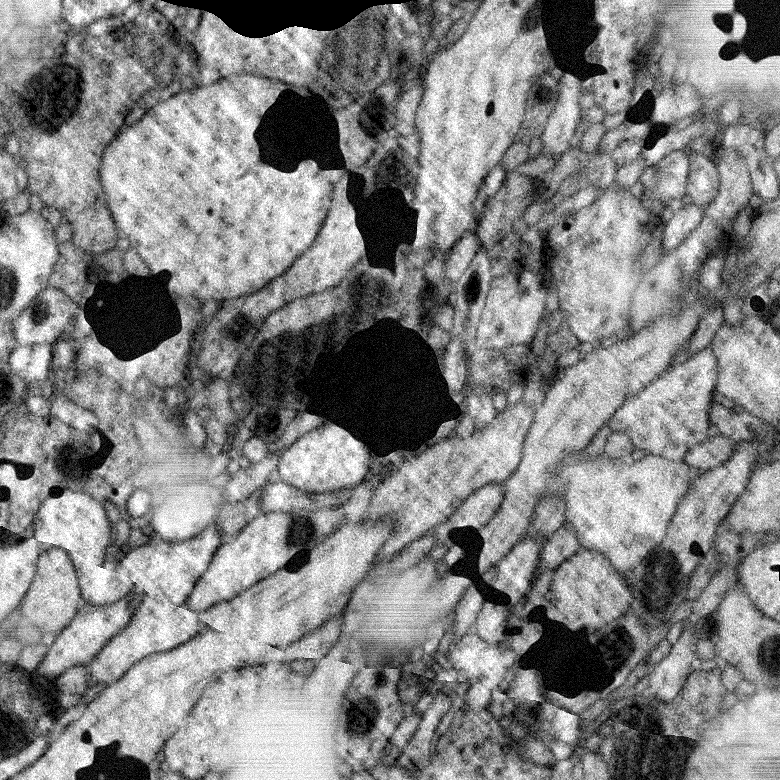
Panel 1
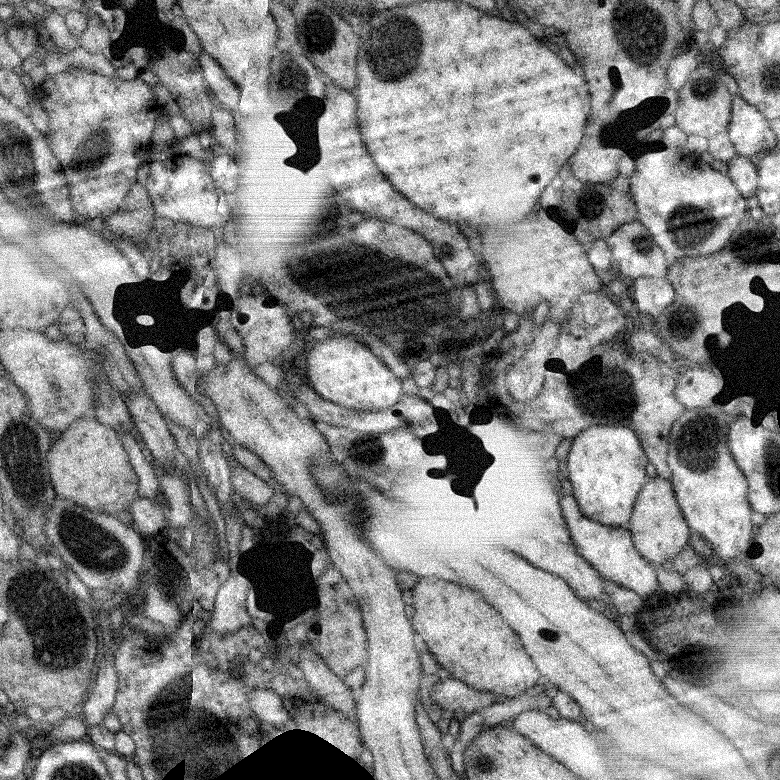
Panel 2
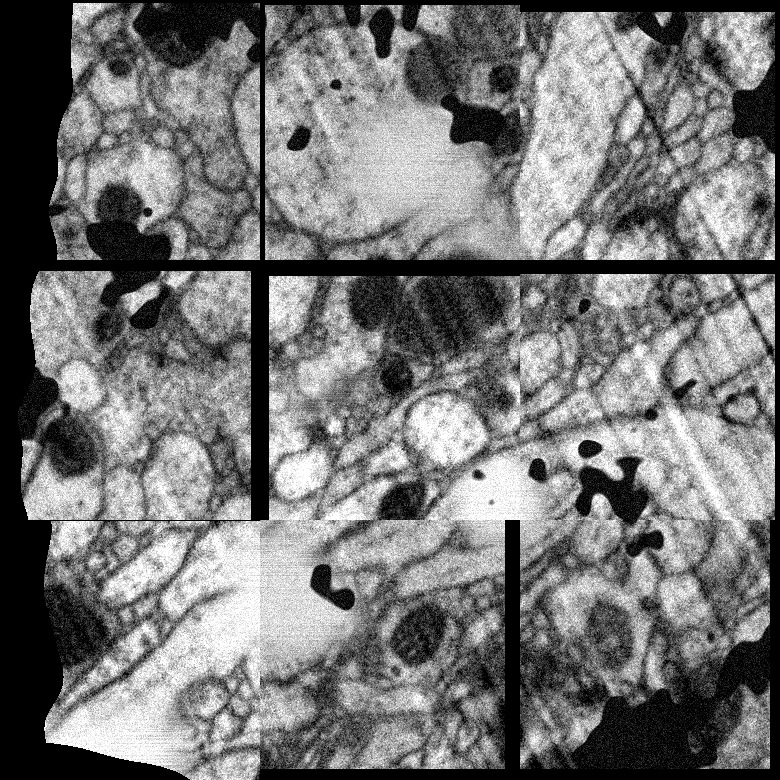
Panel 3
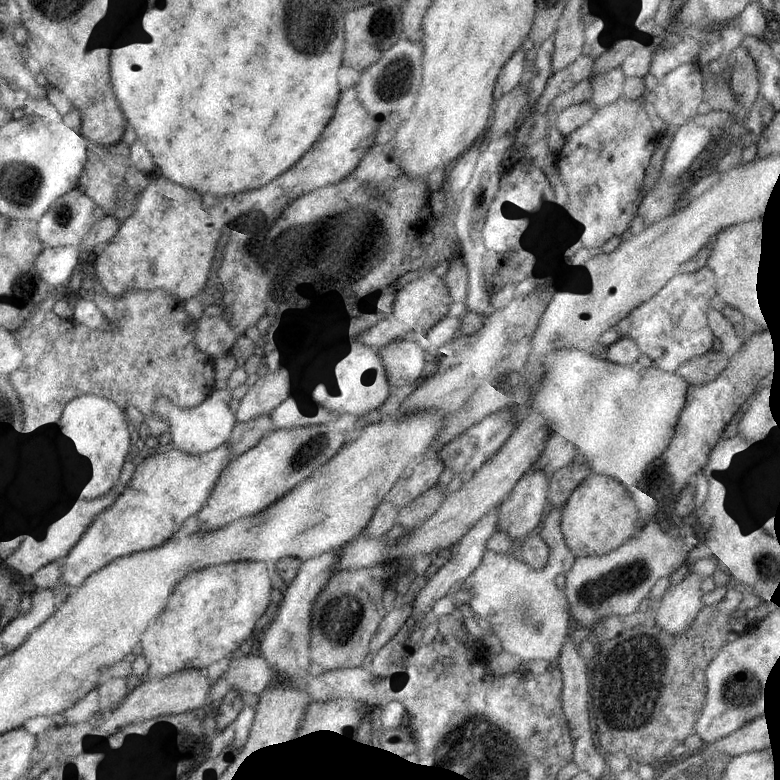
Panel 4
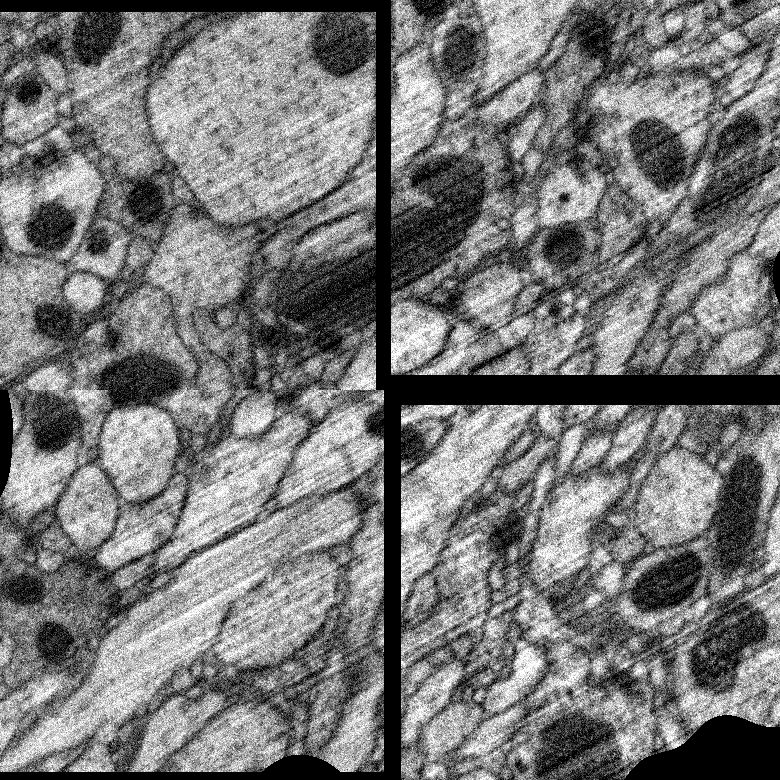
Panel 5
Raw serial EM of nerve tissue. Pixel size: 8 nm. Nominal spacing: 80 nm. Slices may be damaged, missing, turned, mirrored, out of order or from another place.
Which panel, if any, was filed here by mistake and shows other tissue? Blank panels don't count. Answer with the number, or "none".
none

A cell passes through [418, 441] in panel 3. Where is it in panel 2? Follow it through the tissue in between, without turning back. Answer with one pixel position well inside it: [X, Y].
[341, 369]

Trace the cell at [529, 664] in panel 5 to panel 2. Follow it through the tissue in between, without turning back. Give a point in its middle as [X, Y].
[270, 708]

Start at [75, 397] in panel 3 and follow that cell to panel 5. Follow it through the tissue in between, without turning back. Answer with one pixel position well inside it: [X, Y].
[47, 386]

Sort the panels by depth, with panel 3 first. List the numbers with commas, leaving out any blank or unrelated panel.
3, 4, 1, 2, 5

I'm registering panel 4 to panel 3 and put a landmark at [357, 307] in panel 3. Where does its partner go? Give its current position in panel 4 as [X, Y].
[250, 265]

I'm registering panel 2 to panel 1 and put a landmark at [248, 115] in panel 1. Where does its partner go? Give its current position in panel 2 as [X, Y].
[449, 42]

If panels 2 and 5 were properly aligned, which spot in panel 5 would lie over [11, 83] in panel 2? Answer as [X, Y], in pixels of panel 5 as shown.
[740, 83]

